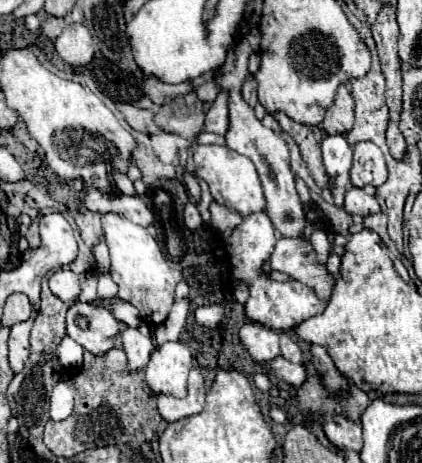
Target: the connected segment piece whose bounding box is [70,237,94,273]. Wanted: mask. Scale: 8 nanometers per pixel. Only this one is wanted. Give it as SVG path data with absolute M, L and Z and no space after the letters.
M78 237L78 245L80 245L80 251L78 251L78 257L72 261L70 269L74 273L86 273L86 271L92 271L92 265L94 265L94 255L92 255L92 249L88 249L84 245L84 241Z

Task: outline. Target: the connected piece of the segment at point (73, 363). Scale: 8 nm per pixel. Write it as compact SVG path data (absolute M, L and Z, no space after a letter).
M64 337L60 341L60 345L56 347L56 359L66 369L78 369L80 361L82 361L82 353L84 353L84 349L70 337Z

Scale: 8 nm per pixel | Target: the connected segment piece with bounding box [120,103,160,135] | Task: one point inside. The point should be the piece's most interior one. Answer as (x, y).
(142, 120)

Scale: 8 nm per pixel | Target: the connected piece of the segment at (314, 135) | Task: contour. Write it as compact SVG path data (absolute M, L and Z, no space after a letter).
M274 113L276 121L280 127L298 143L300 155L304 157L304 163L308 165L310 175L314 177L318 187L328 187L328 175L322 165L322 153L320 153L320 143L322 143L322 129L318 125L300 125L292 121L286 113Z

